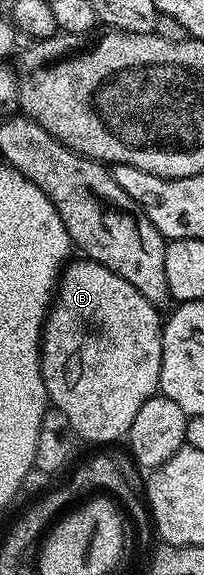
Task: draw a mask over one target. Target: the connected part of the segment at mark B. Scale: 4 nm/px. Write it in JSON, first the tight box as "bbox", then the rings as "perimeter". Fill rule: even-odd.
{"bbox":[41,260,163,442],"perimeter":[[[80,260],[81,262],[70,261],[68,265],[60,271],[59,281],[55,286],[55,293],[51,298],[51,305],[45,316],[45,324],[41,327],[41,375],[45,391],[49,397],[52,409],[63,412],[67,420],[71,420],[71,428],[77,433],[78,439],[89,442],[113,442],[116,438],[124,439],[131,428],[131,420],[135,420],[139,408],[147,404],[147,400],[158,393],[161,385],[161,331],[163,329],[163,318],[158,307],[153,306],[142,296],[123,276],[116,274],[114,270],[108,270],[103,264]]]}

